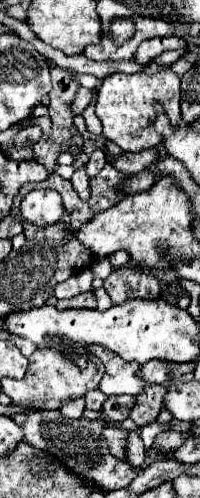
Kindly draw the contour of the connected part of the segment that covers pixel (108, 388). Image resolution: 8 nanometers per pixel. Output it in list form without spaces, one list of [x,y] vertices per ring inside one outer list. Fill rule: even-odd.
[[[99,345],[91,347],[93,355],[99,357],[99,361],[105,367],[105,375],[99,383],[99,391],[105,395],[137,395],[139,389],[143,389],[145,381],[139,381],[137,369],[139,363],[127,363],[109,349],[103,349]]]

